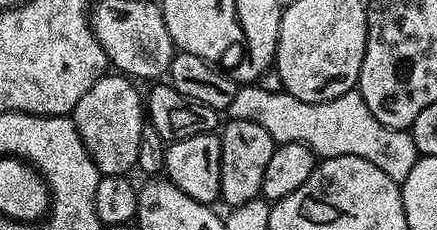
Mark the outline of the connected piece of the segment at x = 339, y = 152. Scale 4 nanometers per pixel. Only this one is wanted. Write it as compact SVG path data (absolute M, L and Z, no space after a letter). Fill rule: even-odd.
M244 84L237 89L234 100L230 100L226 114L229 119L262 124L276 143L297 142L320 160L338 156L358 156L362 160L370 160L374 168L382 168L382 172L386 172L386 176L397 184L402 184L406 176L410 176L410 168L414 168L418 157L411 133L407 129L395 130L379 123L358 89L334 100L303 102L284 90L266 92L266 88L259 84Z

